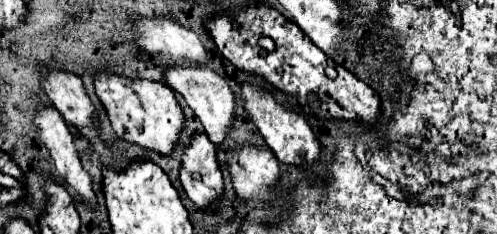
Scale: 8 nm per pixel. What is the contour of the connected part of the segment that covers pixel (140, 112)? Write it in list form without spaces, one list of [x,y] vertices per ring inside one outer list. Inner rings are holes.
[[[98,71],[94,73],[94,89],[96,89],[96,97],[106,109],[112,129],[120,139],[128,143],[136,143],[144,149],[152,149],[160,155],[166,155],[172,151],[182,131],[184,115],[170,87],[158,81],[130,79],[130,77]]]

